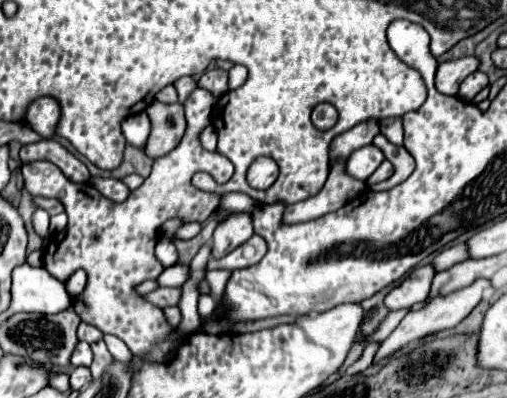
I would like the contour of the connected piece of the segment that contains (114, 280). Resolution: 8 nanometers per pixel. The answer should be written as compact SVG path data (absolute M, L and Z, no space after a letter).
M201 87L191 93L191 97L185 101L185 139L181 139L181 143L169 155L153 159L151 175L139 189L131 191L123 203L105 199L89 183L69 181L53 163L33 161L23 165L27 191L31 195L59 199L65 205L68 217L66 230L61 233L63 240L47 245L47 249L51 247L51 255L55 255L45 257L45 267L55 271L57 279L63 277L59 271L85 269L87 287L73 299L75 313L81 317L81 321L97 327L99 331L117 335L121 341L125 341L133 355L143 355L145 361L165 363L173 357L173 351L163 351L163 311L135 293L137 283L155 279L163 271L163 265L157 261L154 251L157 229L171 217L201 223L217 209L220 195L203 193L191 185L191 177L197 171L209 173L219 184L226 183L234 173L233 164L225 156L215 151L205 151L199 141L201 131L211 123L215 101L217 99Z

